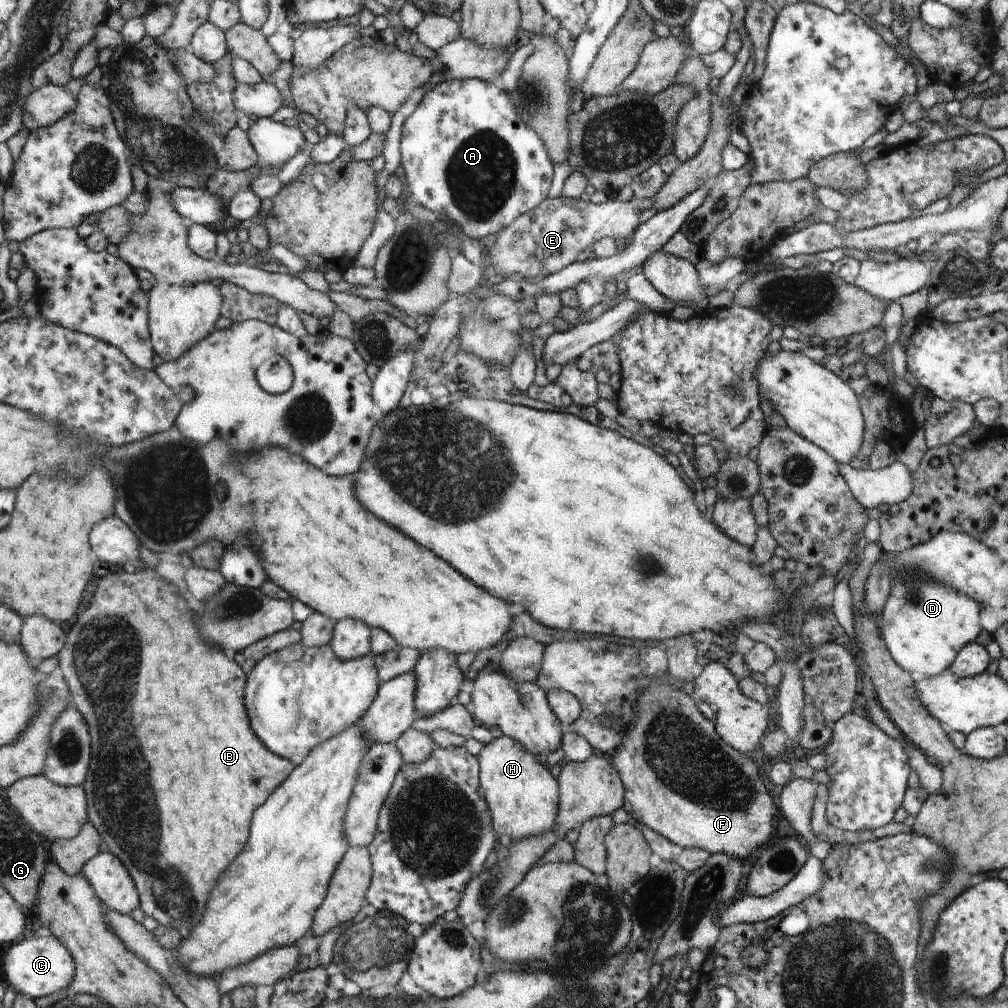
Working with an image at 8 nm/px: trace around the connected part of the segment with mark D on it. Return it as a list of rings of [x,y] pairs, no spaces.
[[[920,570],[902,571],[893,576],[890,594],[878,617],[880,634],[893,659],[917,677],[935,677],[948,670],[966,644],[982,632],[980,604],[974,597],[937,581]]]

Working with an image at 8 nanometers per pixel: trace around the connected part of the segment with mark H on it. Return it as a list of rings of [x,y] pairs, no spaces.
[[[501,735],[493,738],[492,742],[485,744],[478,755],[481,761],[481,783],[484,795],[492,812],[492,823],[498,836],[508,834],[514,839],[526,838],[529,836],[543,835],[546,831],[553,829],[557,818],[558,808],[558,783],[550,770],[536,760],[534,753],[525,749],[517,740],[512,737]]]

